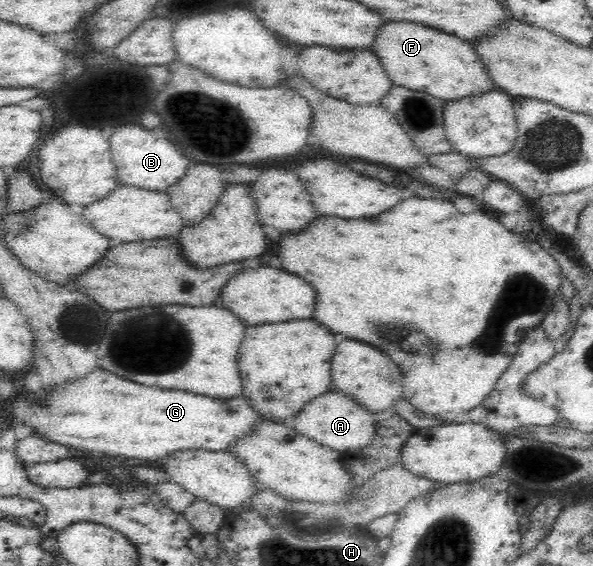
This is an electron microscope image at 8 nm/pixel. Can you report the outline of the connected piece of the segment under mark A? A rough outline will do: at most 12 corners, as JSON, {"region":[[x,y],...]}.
{"region":[[325,392],[290,423],[346,456],[375,438],[378,415]]}

